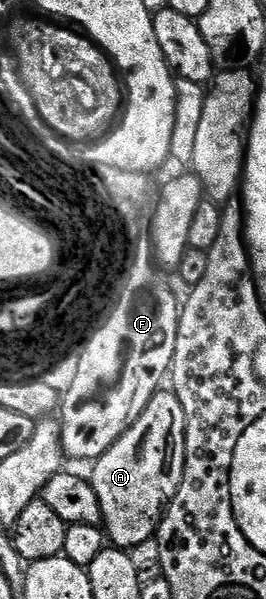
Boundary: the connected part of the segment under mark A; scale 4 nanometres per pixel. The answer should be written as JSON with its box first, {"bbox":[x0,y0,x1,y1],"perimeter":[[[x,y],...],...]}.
{"bbox":[92,389,186,548],"perimeter":[[[159,389],[146,401],[146,407],[140,411],[123,434],[116,439],[103,455],[93,463],[94,478],[92,485],[102,509],[104,534],[115,547],[131,548],[142,546],[155,537],[158,523],[170,505],[174,494],[180,488],[184,468],[186,467],[186,417],[180,400],[169,389]]]}

